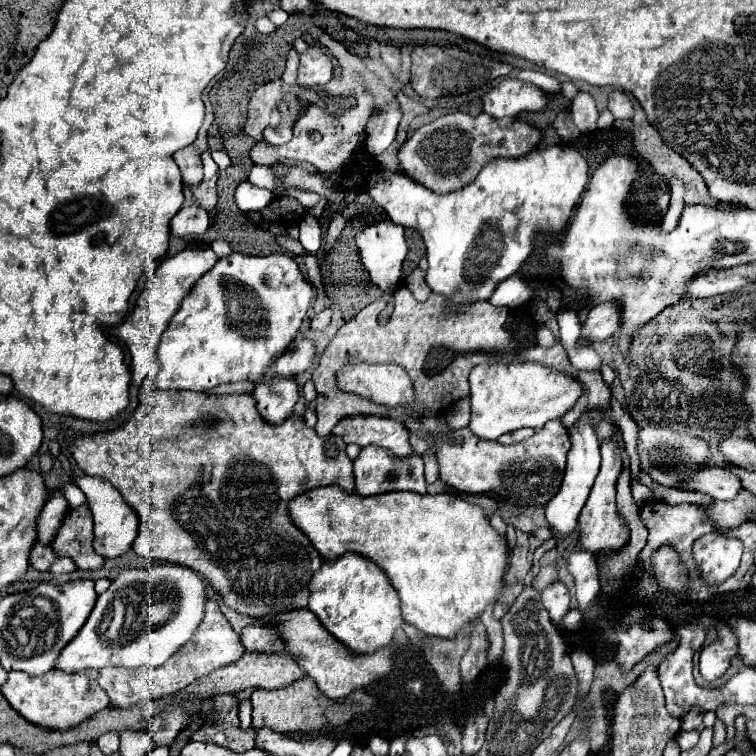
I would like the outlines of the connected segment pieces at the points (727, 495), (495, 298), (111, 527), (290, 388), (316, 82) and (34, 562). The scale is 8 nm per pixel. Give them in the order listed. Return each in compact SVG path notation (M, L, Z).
M716 466L700 468L694 476L678 480L676 488L684 492L702 492L714 500L730 500L742 490L740 480L732 472Z
M514 274L496 286L488 302L494 306L520 306L524 300L528 300L528 296L532 296L530 288L524 284L520 274Z
M82 476L76 480L78 488L86 494L86 502L88 502L88 508L92 512L92 518L94 518L94 550L104 556L104 558L120 558L124 556L136 536L138 536L138 516L132 508L128 508L128 504L124 504L120 492L116 492L110 482L102 480L102 478L92 478L92 476Z
M274 380L274 384L258 384L254 390L258 402L258 412L264 420L278 426L294 410L298 402L298 384L296 380Z
M308 48L300 54L298 84L300 86L322 86L332 80L332 62L320 48Z
M36 544L34 552L30 554L30 566L40 572L48 570L54 564L54 560L56 560L56 554L50 544Z

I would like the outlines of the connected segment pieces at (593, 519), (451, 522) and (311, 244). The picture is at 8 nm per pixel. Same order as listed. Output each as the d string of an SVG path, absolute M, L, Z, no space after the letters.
M614 436L604 438L600 442L600 454L602 454L602 466L600 466L600 474L594 482L594 488L588 496L586 506L580 512L578 524L580 524L580 534L582 534L582 546L588 552L602 552L602 550L616 550L620 548L626 538L628 538L628 530L622 522L622 518L616 514L616 478L622 470L622 458L620 458L620 448L618 448L618 440Z
M314 488L310 492L304 492L302 496L294 498L290 502L290 516L294 518L294 524L298 524L298 528L302 528L302 532L306 532L308 540L314 544L314 548L320 552L322 558L326 560L334 560L338 556L342 556L344 552L358 552L366 558L370 558L372 562L376 562L384 572L386 576L390 578L392 586L396 588L398 596L400 596L400 608L402 608L402 618L404 622L420 628L424 634L428 636L436 636L436 638L446 638L446 640L452 640L456 638L464 626L472 624L474 620L478 620L484 610L490 606L490 604L496 604L498 598L502 596L504 588L506 588L506 582L504 582L504 574L506 574L506 568L508 568L508 558L510 558L510 548L508 548L508 542L504 536L500 536L488 522L488 516L484 514L484 510L476 504L470 504L466 500L462 500L460 496L456 494L414 494L414 492L388 492L388 494L382 494L382 496L374 496L374 498L362 498L358 494L346 494L342 492L340 488Z
M306 214L303 216L299 223L300 237L299 241L302 244L304 250L308 250L310 254L316 254L320 250L320 244L322 244L322 236L320 236L320 224L314 216Z

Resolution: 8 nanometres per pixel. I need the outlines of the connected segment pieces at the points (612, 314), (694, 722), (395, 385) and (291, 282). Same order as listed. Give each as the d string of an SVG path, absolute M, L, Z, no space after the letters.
M600 304L598 308L592 308L582 322L580 340L596 344L612 338L614 332L618 332L618 308L614 308L614 304Z
M694 707L690 712L682 717L681 729L686 731L697 729L699 725L702 724L705 713L706 711L702 708Z
M346 364L338 372L338 386L384 406L408 404L414 396L410 376L396 364Z
M274 252L268 256L244 256L230 254L220 258L208 272L202 276L190 294L182 300L178 312L172 316L166 332L162 334L162 342L158 348L160 370L156 374L156 386L160 390L208 390L224 382L238 380L256 380L266 364L274 360L274 356L282 354L288 344L298 336L300 324L312 306L316 292L306 276L300 272L298 264L282 254Z

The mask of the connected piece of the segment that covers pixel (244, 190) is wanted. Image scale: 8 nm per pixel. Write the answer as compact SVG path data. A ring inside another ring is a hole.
M242 182L236 190L236 204L242 212L262 210L274 200L274 194L270 190L262 190L250 182Z

